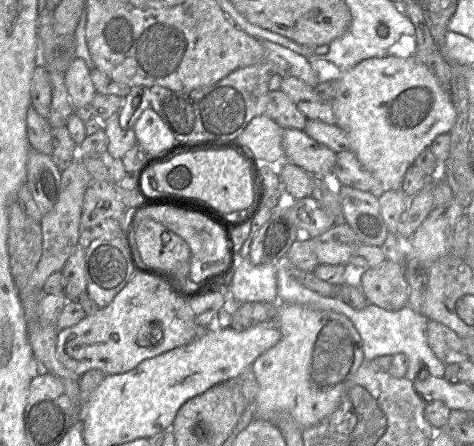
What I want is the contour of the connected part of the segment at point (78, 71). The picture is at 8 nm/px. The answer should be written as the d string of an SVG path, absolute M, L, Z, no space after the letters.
M76 58L64 73L64 81L74 109L92 103L96 90L90 76L90 69L84 60Z

